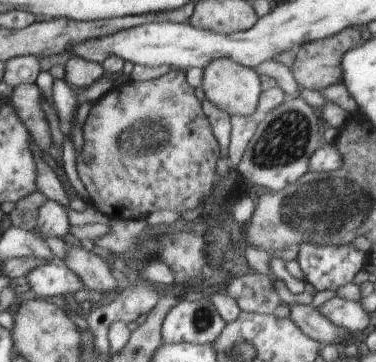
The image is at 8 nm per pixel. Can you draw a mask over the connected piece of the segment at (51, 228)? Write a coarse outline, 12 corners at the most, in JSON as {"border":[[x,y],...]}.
{"border":[[47,200],[39,208],[34,234],[44,242],[70,230],[66,209]]}

